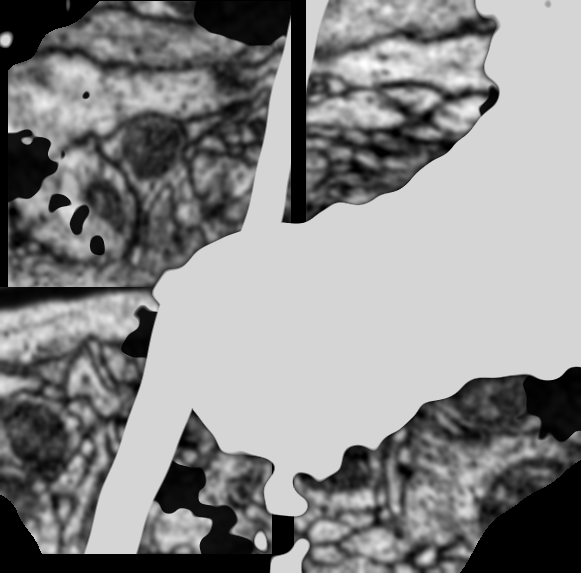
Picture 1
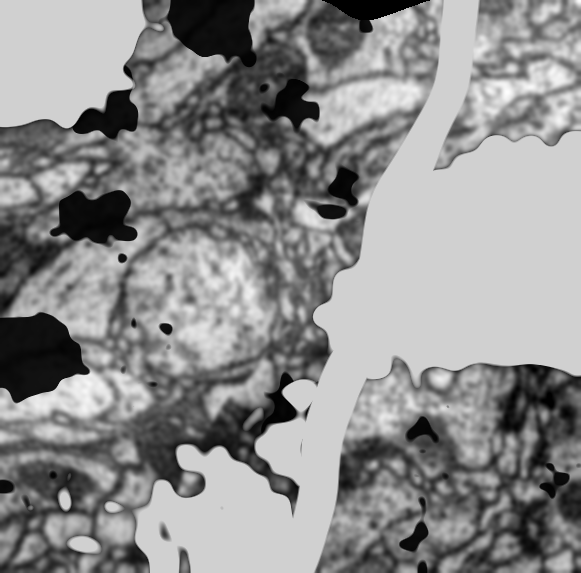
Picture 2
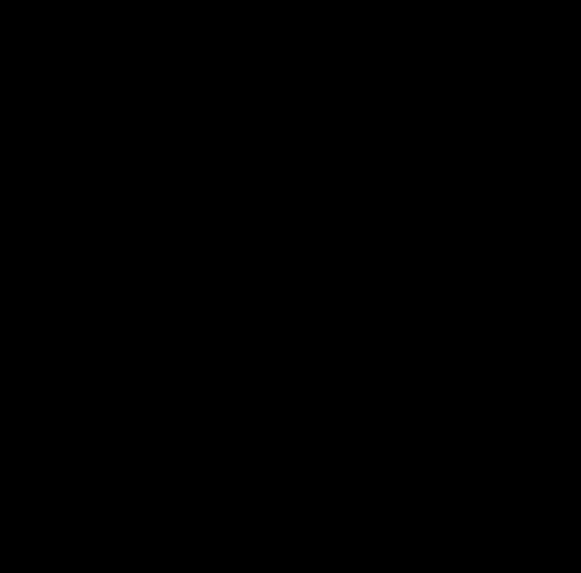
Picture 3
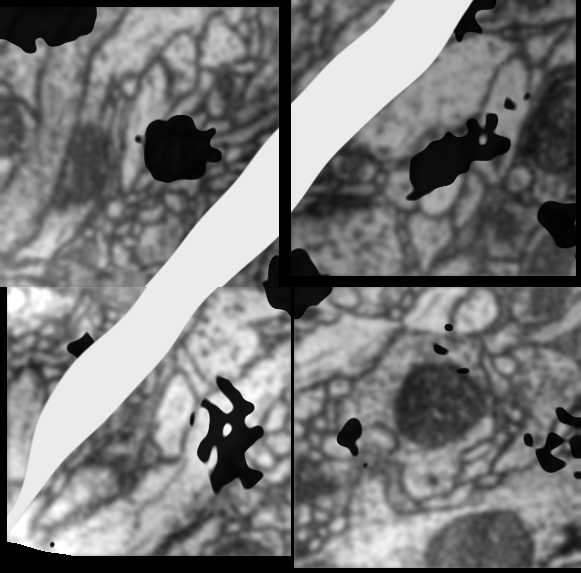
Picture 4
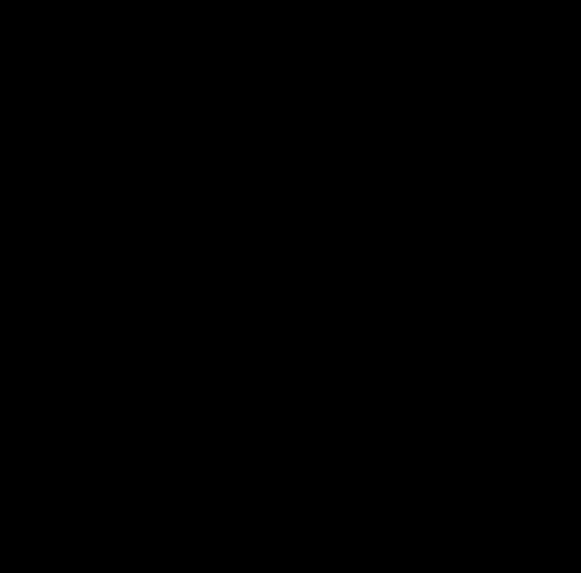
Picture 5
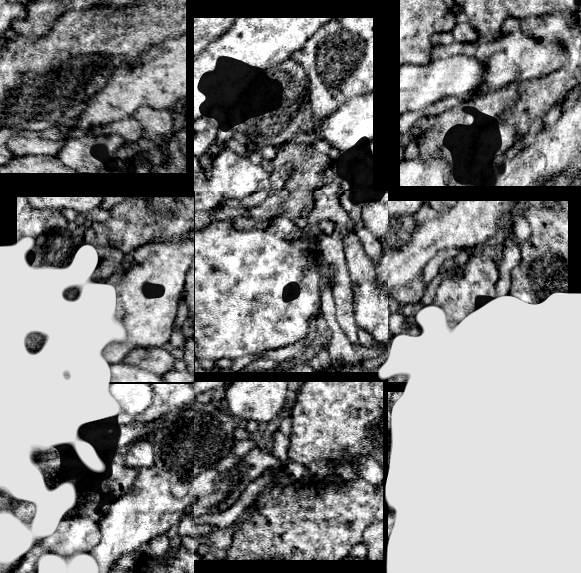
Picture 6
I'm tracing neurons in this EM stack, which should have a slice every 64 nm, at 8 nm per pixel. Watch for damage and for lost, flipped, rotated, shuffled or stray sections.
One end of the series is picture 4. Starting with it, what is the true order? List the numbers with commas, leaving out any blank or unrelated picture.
4, 1, 6, 2

